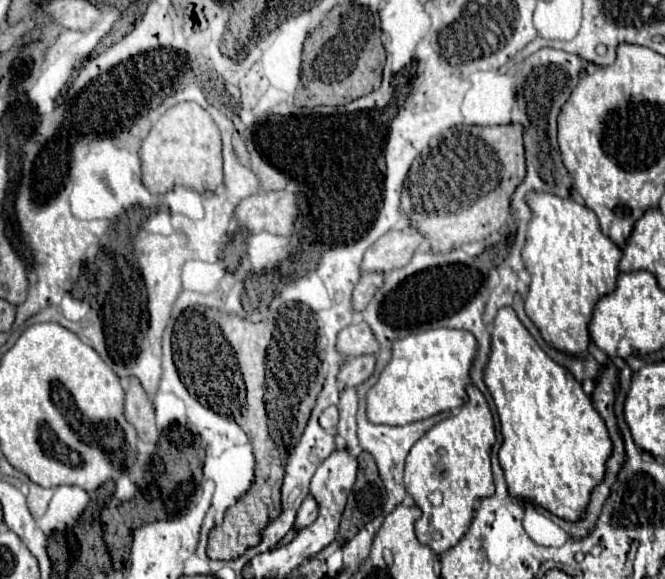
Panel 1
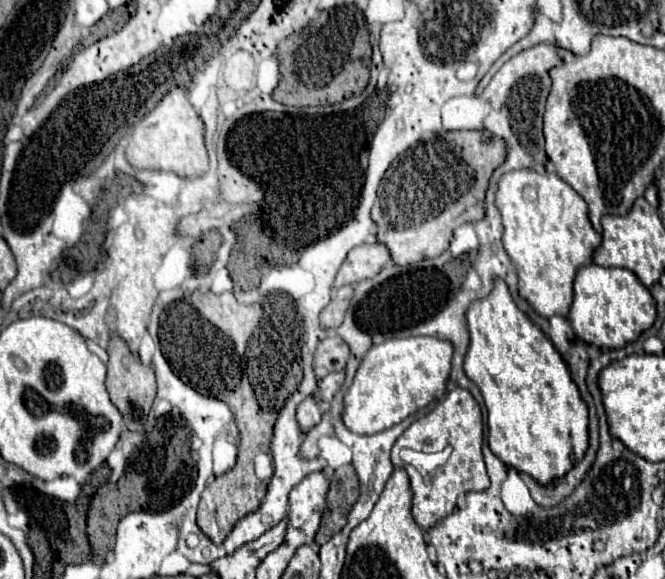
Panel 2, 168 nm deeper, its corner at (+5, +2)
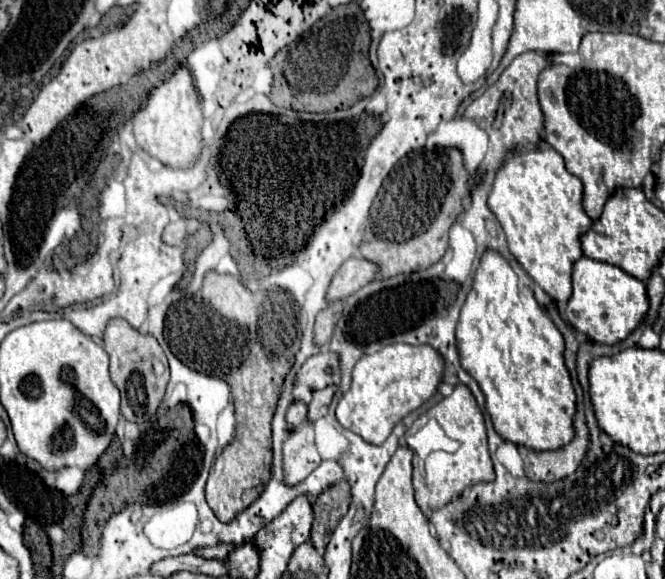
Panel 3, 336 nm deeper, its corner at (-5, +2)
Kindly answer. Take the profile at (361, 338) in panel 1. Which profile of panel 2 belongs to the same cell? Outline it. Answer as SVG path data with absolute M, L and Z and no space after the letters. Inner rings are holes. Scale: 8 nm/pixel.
M330 335L326 337L314 355L314 365L318 373L332 373L332 371L340 371L346 367L350 357L350 347L346 347L346 341L340 339L338 335Z

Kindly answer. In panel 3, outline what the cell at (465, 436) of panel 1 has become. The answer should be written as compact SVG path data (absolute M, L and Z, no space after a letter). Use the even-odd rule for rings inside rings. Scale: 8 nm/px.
M458 383L454 387L452 395L444 397L440 403L436 403L432 409L428 409L422 417L418 417L418 421L414 423L412 429L408 429L408 433L416 431L430 417L434 417L440 423L444 433L448 433L460 441L460 445L462 445L460 455L462 457L452 463L452 453L432 451L424 461L424 475L420 473L420 467L414 467L414 493L416 493L416 503L420 505L420 509L444 507L452 497L458 497L462 493L462 489L466 489L474 483L480 483L480 481L492 481L494 479L494 467L492 467L492 459L490 459L488 443L486 443L484 417L482 417L480 409L474 401L474 395L468 391L468 387ZM426 481L428 481L428 485L426 485Z

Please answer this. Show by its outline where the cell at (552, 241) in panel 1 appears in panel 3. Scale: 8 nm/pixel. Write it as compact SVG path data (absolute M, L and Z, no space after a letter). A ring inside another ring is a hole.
M548 147L508 151L488 195L488 207L506 233L510 253L536 285L562 303L572 295L572 265L582 257L580 235L592 223L582 207L582 191L584 185L566 171L562 155Z

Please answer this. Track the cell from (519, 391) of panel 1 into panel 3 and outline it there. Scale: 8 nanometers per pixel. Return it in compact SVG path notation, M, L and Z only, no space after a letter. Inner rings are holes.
M486 249L480 259L480 265L472 279L472 287L460 311L456 347L460 353L460 365L468 375L476 379L486 397L486 411L490 413L494 429L502 439L512 441L516 445L532 447L536 451L560 449L572 441L572 417L576 411L576 395L562 357L562 333L538 305L530 287L526 287L520 281L510 263L498 251Z

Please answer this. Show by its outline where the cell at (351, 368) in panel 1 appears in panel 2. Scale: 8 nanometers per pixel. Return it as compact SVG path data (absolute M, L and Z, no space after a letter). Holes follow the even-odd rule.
M336 371L336 373L326 375L326 377L320 381L320 389L318 389L316 397L320 397L322 401L332 401L332 397L340 391L340 387L342 387L342 383L344 383L344 377L346 377L344 371Z

